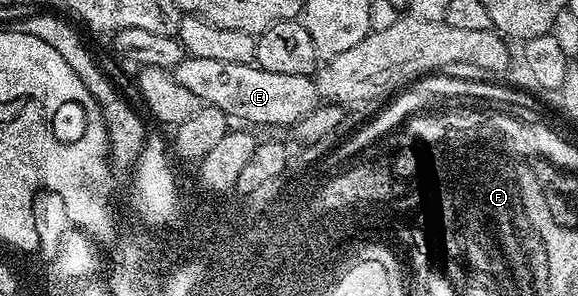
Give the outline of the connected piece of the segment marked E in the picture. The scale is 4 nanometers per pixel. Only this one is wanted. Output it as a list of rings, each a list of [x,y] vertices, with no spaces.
[[[190,55],[172,68],[172,75],[179,85],[201,99],[202,104],[218,107],[226,116],[242,119],[242,124],[258,123],[261,127],[292,128],[307,113],[319,105],[317,84],[308,75],[271,73],[253,63],[235,61],[210,61],[208,57]]]

